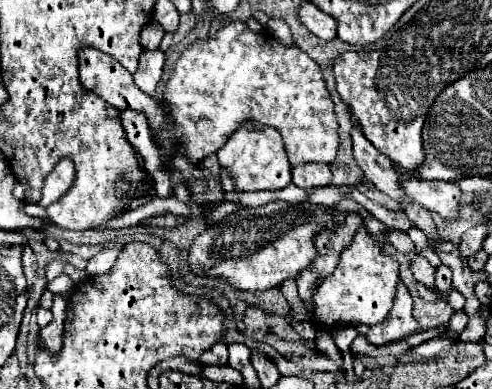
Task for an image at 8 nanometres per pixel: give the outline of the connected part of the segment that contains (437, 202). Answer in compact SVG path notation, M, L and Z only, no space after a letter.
M393 164L393 170L399 176L401 190L405 196L415 200L427 210L439 212L443 218L455 218L459 210L459 198L461 190L457 188L455 182L445 182L445 180L419 180L411 174L407 174L399 164Z

